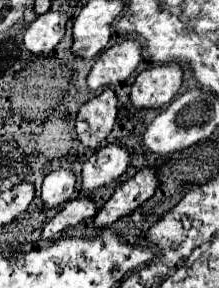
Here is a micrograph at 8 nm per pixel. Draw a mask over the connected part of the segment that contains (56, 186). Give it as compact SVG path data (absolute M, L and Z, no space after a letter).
M55 170L45 176L41 186L41 202L47 208L65 204L75 192L75 176L71 170Z

